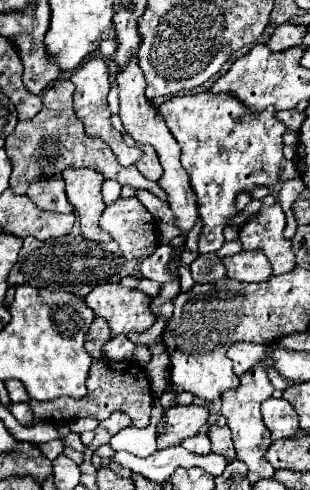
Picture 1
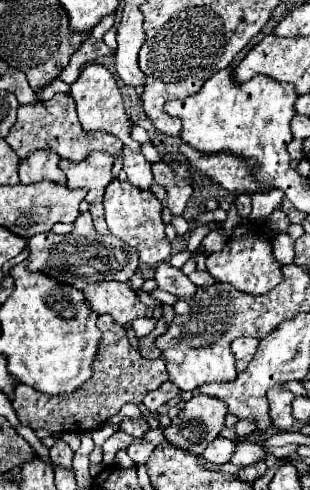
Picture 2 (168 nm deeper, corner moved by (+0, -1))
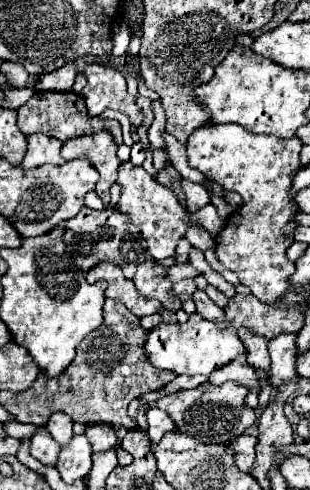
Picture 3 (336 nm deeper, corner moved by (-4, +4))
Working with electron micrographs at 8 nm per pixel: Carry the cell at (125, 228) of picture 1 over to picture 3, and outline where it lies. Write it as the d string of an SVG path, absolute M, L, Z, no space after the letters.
M126 161L126 163L120 165L118 185L122 187L122 195L120 195L118 207L120 207L122 213L130 215L130 221L140 229L142 237L148 241L148 253L156 261L162 261L162 259L174 255L176 245L178 245L178 239L182 239L186 235L190 223L200 223L206 231L210 231L212 237L216 237L222 231L222 227L224 227L224 219L218 215L218 211L216 211L216 207L212 203L208 203L206 207L198 209L196 213L186 211L178 203L176 195L170 189L162 187L160 183L156 183L144 171L144 167L132 165L132 161Z

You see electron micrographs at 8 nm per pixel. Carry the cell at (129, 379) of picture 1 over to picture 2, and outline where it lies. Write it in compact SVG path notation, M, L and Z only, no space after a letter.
M98 316L96 322L98 330L102 332L102 340L98 346L96 360L92 364L92 378L72 394L60 394L56 398L48 398L32 390L30 386L22 388L22 398L14 398L12 406L18 414L18 420L32 430L46 428L50 432L86 432L96 430L100 424L108 422L112 416L120 412L120 408L128 402L142 404L144 396L150 390L156 390L162 382L168 380L168 372L164 362L148 360L134 350L126 338L126 330L112 322L112 316Z

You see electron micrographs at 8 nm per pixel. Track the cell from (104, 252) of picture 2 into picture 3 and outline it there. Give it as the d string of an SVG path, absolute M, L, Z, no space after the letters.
M84 207L76 217L66 221L66 233L64 243L68 243L68 251L74 257L76 265L88 273L98 261L112 261L122 267L124 275L128 279L134 277L136 267L146 261L146 241L144 237L134 237L132 223L124 213L120 213L116 207L106 207L102 211L94 211Z

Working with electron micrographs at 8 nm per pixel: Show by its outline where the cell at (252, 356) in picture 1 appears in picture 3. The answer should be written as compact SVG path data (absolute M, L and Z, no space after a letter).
M240 329L240 341L248 349L248 363L252 367L268 369L270 355L268 355L268 339L260 337L256 333L248 333L248 329Z

